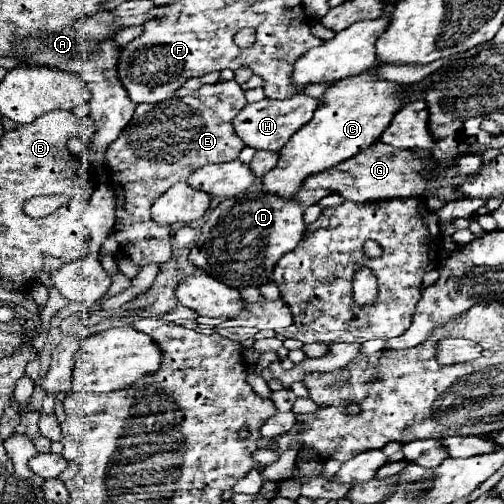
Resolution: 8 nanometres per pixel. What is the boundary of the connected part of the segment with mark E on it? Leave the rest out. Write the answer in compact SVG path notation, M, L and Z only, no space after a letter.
M232 82L202 86L184 98L170 98L160 104L138 104L126 130L110 144L106 166L110 184L116 194L116 228L120 252L132 258L140 268L164 264L172 254L170 228L158 226L150 218L150 206L176 182L182 182L194 170L214 164L232 162L244 148L234 134L232 118L246 106L244 90Z

